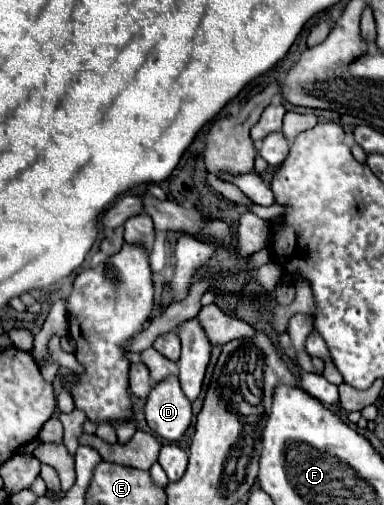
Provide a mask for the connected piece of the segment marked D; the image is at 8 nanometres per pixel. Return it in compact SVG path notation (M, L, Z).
M167 376L153 386L145 404L149 428L163 440L179 440L191 424L191 402L183 394L177 376Z

